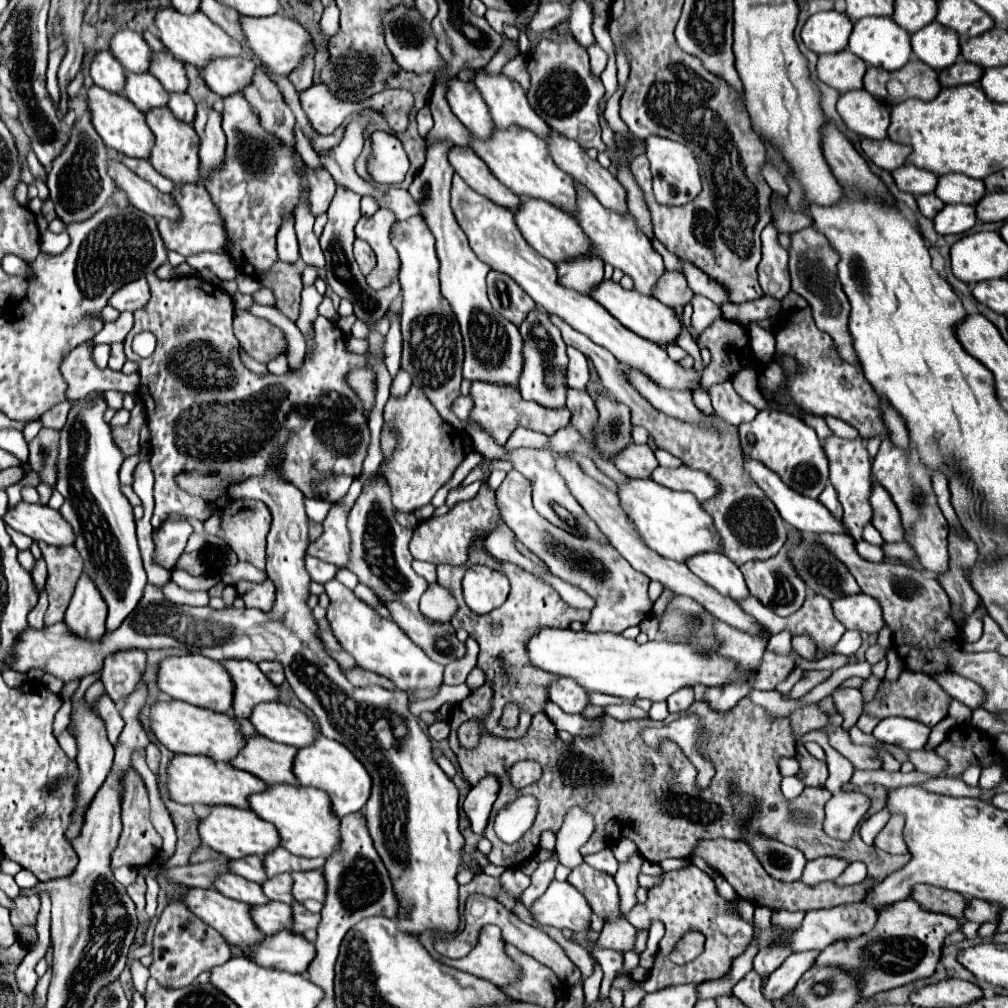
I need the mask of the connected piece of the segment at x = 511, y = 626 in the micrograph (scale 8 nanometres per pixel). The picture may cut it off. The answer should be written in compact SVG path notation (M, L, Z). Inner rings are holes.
M480 536L474 540L474 544L470 546L468 552L468 562L460 564L460 566L450 566L450 564L438 564L438 584L444 586L454 600L458 602L458 610L456 614L450 618L450 624L458 630L464 628L468 630L468 634L480 644L480 654L478 654L478 664L476 668L480 668L486 676L486 684L490 684L494 696L492 696L492 710L484 716L484 720L468 720L458 728L458 740L460 744L464 744L464 748L476 748L480 744L480 736L490 734L496 738L506 738L506 740L514 740L514 738L524 738L530 722L532 722L532 714L534 712L544 712L544 700L548 700L548 684L552 680L556 680L558 676L550 676L548 672L540 672L538 668L532 668L528 654L524 652L528 636L532 636L532 632L538 632L544 626L550 628L566 628L572 620L578 622L588 622L590 610L580 610L580 608L572 608L570 604L566 604L560 594L554 588L548 588L548 584L540 584L540 580L536 580L532 574L522 572L522 568L516 568L516 564L508 564L508 562L500 562L496 558L492 558L492 554L488 554L488 550L484 548L484 540L486 536ZM468 564L488 564L490 568L496 568L500 572L504 572L510 578L510 596L504 602L504 608L492 610L490 614L474 614L462 598L462 576L464 576L464 568L468 568ZM508 702L516 702L522 708L520 714L520 726L516 730L504 730L498 726L498 720L502 716L502 710Z

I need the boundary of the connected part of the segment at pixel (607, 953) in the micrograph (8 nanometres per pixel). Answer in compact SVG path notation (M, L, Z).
M594 942L592 954L596 956L598 964L604 970L604 980L602 980L602 986L600 986L600 1000L598 1002L606 1002L608 1000L608 992L610 992L610 984L612 984L614 976L618 974L618 970L622 968L622 952L616 952L616 950L610 950L610 948L602 948L598 942Z

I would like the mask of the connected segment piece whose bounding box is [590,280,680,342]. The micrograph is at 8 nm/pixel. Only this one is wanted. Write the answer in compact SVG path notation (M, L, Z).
M602 280L596 288L592 288L590 298L602 304L616 320L620 320L628 330L636 332L638 336L652 340L652 342L674 342L680 334L680 322L674 310L652 296L644 296L638 290L626 290L614 280Z

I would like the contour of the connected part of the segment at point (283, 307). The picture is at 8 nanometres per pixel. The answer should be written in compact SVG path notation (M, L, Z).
M278 262L268 276L260 278L262 286L272 288L276 296L276 308L284 312L290 320L300 316L300 290L302 290L302 274L298 262Z

